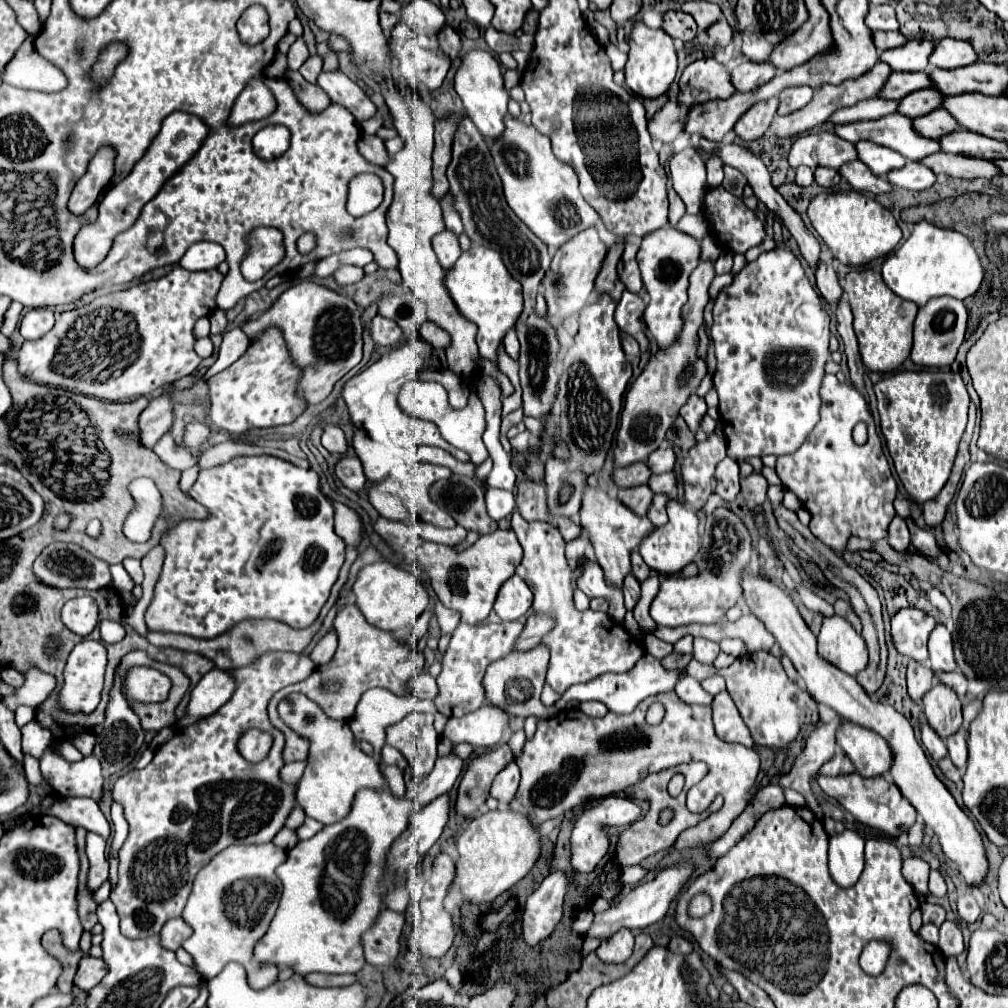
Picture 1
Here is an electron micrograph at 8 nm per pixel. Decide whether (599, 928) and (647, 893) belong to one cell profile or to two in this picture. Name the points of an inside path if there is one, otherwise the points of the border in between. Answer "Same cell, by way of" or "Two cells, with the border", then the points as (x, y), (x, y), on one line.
Same cell, by way of (625, 910)

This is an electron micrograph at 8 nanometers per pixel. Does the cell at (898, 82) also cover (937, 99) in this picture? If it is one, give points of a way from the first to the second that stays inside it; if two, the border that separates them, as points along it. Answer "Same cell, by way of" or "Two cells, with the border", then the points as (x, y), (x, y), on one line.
Two cells, with the border (901, 100), (903, 99), (903, 97), (906, 97), (909, 93), (912, 93), (913, 91), (928, 89), (932, 86)

